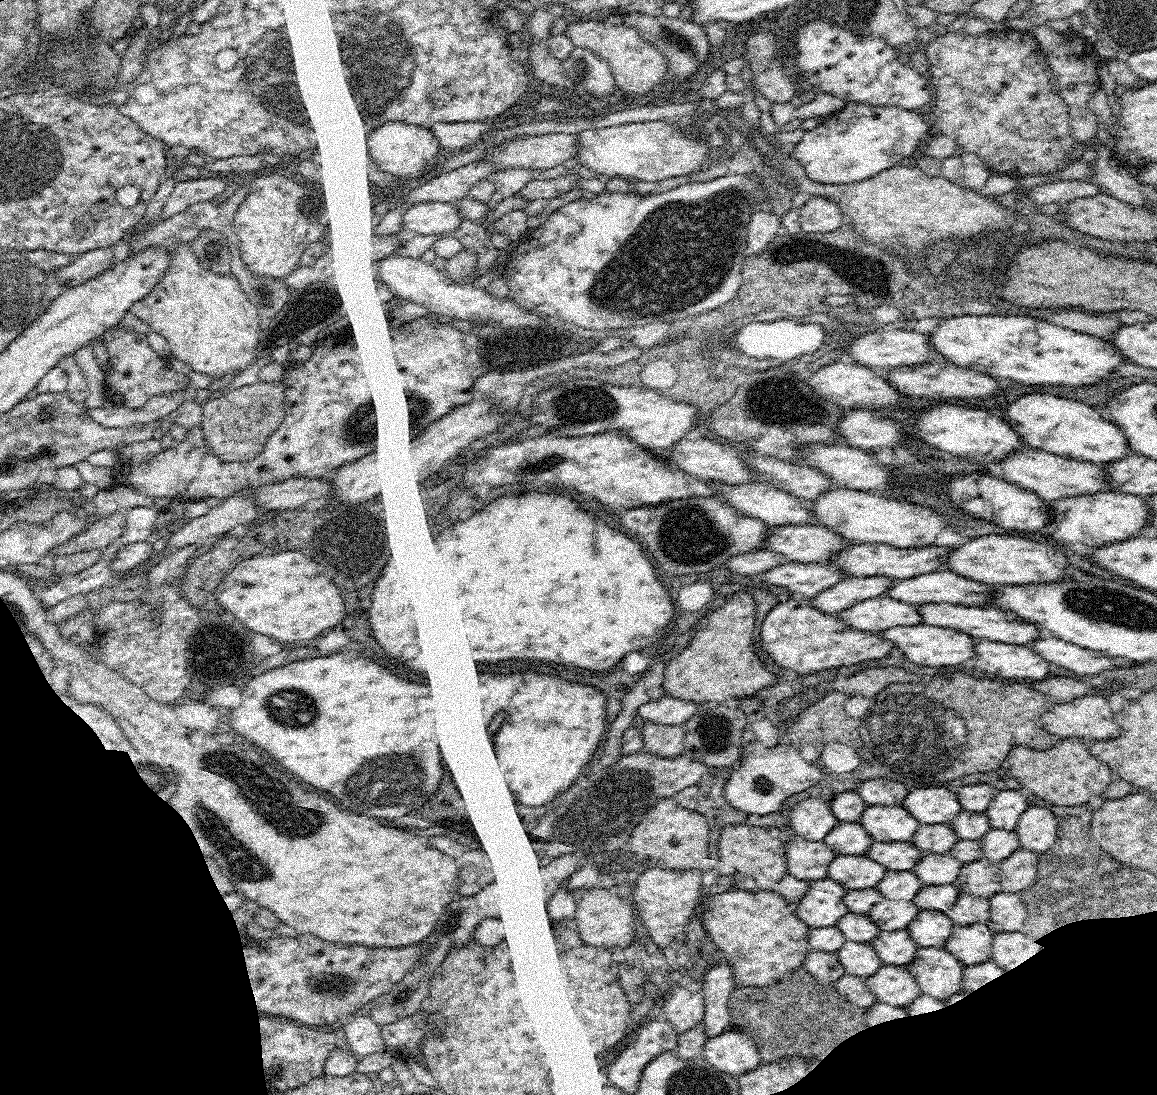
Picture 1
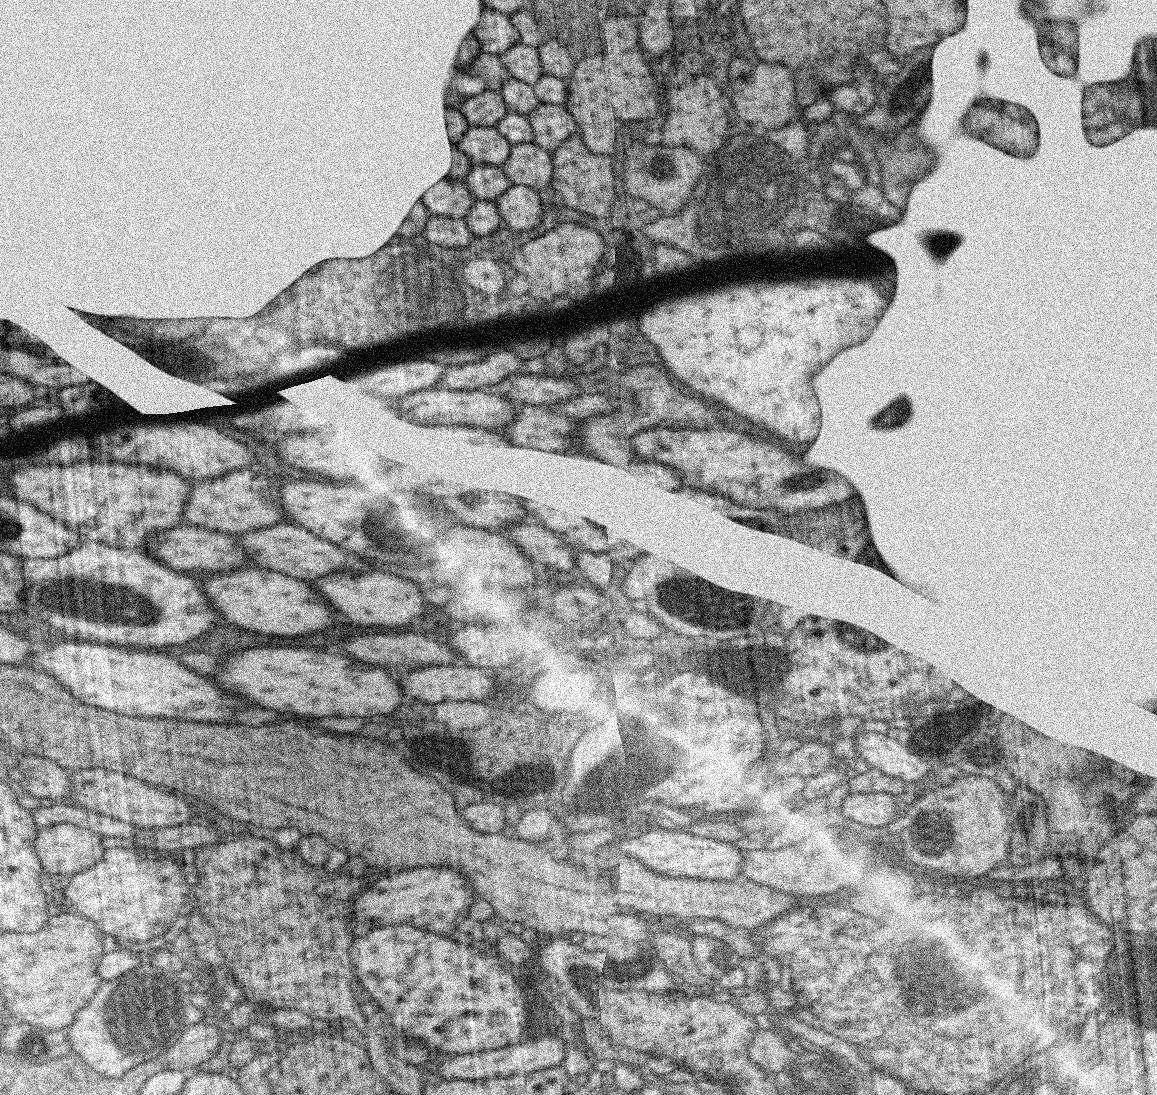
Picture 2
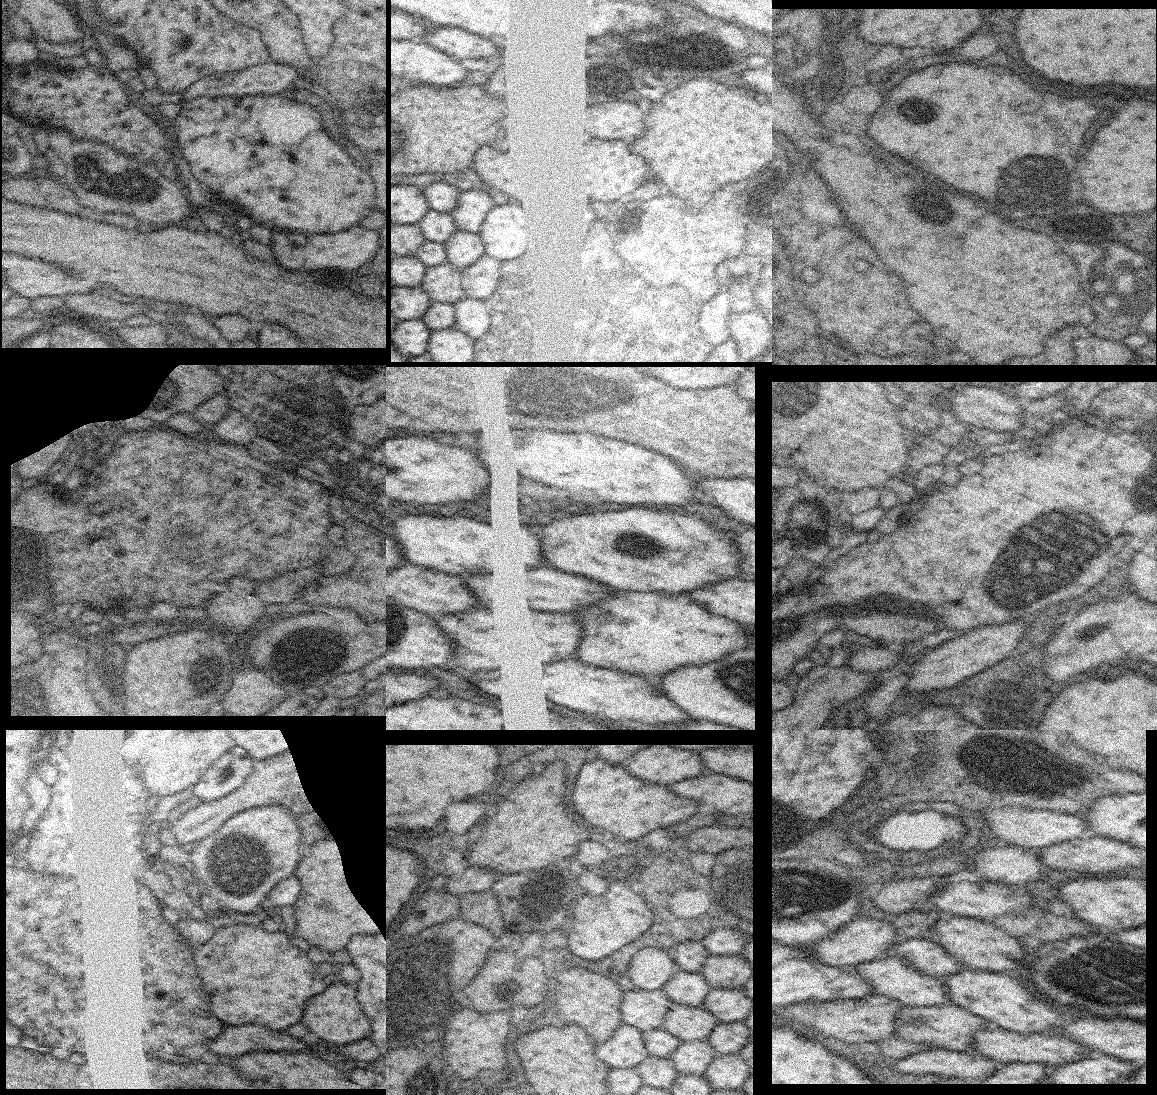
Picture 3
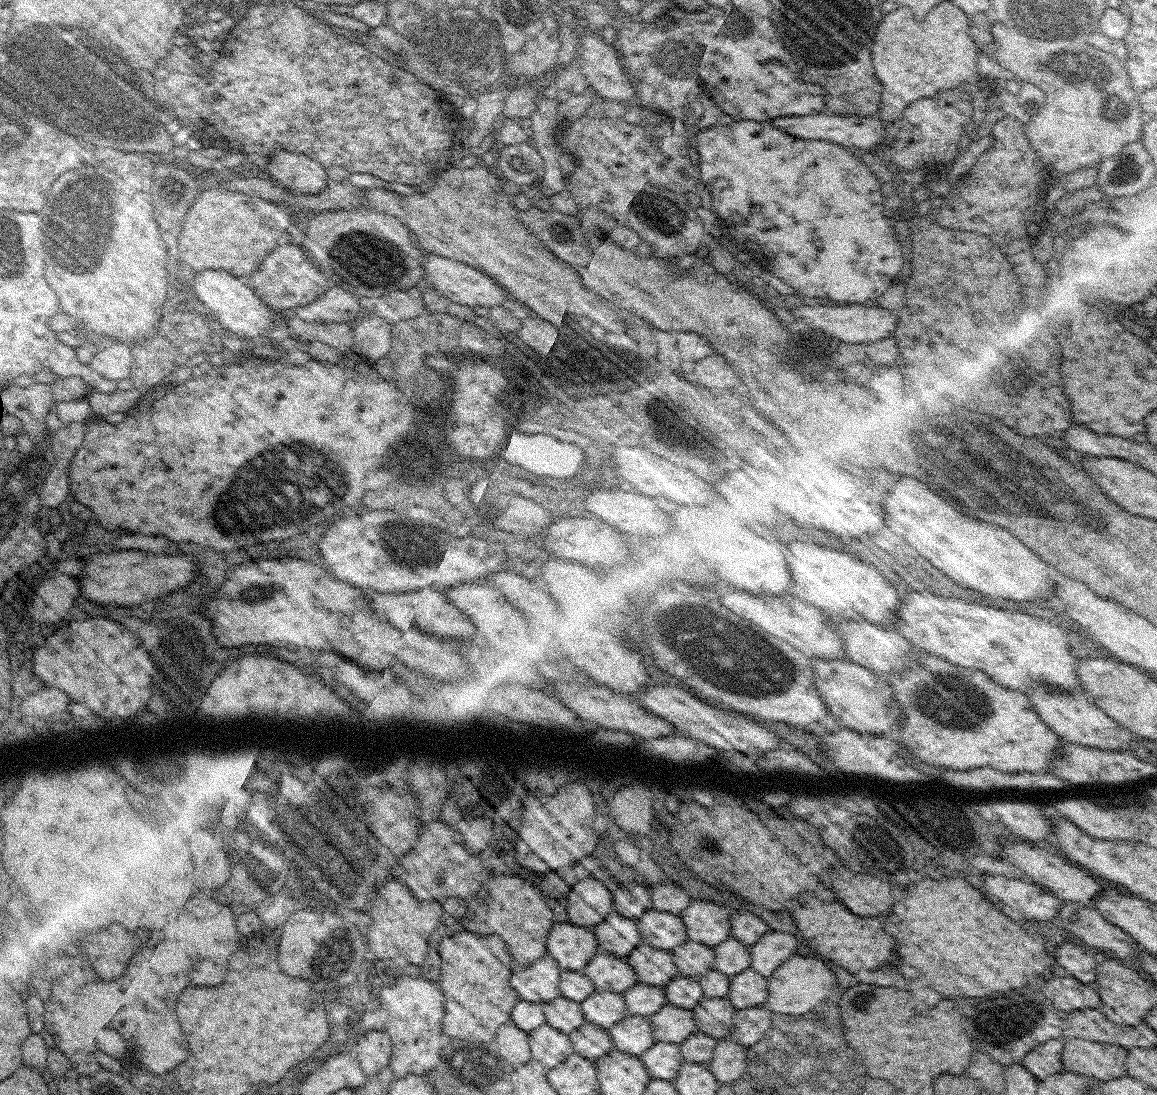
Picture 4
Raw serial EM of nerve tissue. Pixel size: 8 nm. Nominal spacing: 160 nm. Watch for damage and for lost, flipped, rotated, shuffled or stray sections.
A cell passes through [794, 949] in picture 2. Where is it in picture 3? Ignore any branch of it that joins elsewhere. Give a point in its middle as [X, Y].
[187, 511]

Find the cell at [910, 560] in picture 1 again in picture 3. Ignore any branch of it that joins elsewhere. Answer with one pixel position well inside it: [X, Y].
[999, 1045]

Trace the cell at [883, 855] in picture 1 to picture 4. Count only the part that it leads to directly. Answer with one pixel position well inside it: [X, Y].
[651, 967]

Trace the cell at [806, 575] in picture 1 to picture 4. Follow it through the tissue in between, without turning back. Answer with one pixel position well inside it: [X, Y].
[536, 708]

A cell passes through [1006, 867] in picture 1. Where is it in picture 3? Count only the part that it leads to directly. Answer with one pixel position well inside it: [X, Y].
[481, 280]

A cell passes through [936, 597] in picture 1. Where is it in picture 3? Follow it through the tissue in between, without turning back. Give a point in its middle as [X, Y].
[1099, 1072]

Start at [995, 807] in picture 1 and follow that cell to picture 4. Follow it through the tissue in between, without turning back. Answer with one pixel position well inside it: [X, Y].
[774, 949]

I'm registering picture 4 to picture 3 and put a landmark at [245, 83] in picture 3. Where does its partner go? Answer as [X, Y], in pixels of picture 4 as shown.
[801, 131]

